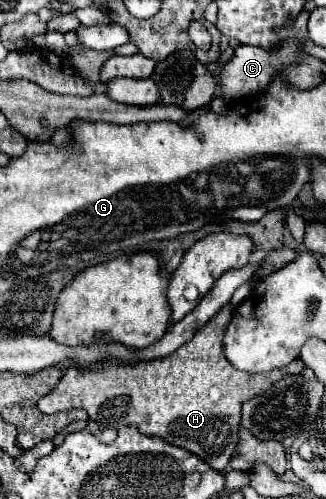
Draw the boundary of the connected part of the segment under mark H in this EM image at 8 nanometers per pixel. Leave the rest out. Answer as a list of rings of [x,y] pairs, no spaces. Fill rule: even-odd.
[[[227,304],[209,324],[205,324],[189,344],[183,344],[175,354],[151,360],[151,362],[139,362],[139,364],[99,364],[97,368],[81,368],[71,366],[63,370],[63,376],[55,390],[45,394],[37,406],[45,414],[55,414],[71,408],[85,408],[89,412],[89,418],[95,420],[101,428],[115,428],[119,430],[125,424],[139,426],[143,434],[159,436],[167,440],[169,444],[181,446],[191,450],[193,454],[199,454],[205,462],[209,462],[215,470],[225,470],[233,450],[239,440],[239,420],[241,420],[241,404],[243,400],[249,400],[257,396],[259,392],[271,388],[273,382],[287,374],[299,374],[303,370],[303,362],[295,358],[295,362],[287,364],[283,370],[271,370],[271,374],[247,374],[241,370],[235,370],[231,362],[227,362],[223,354],[223,334],[227,330],[227,324],[233,318],[233,308]]]

